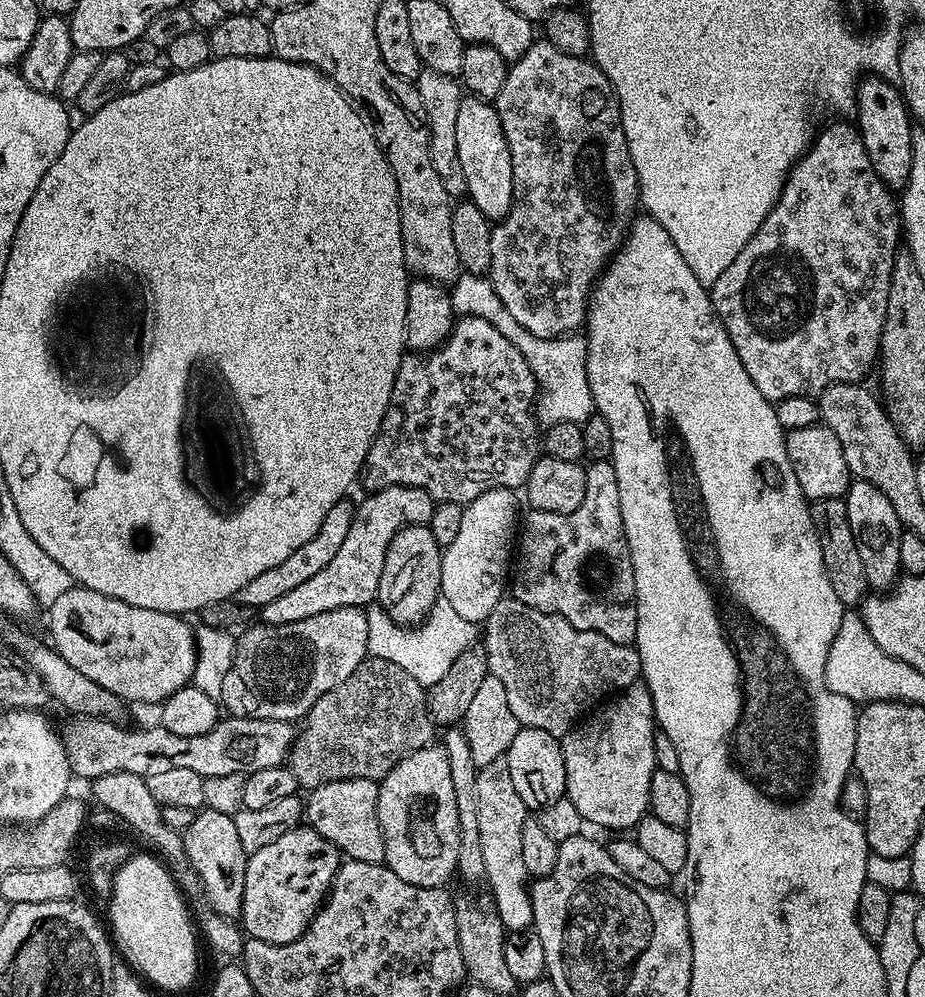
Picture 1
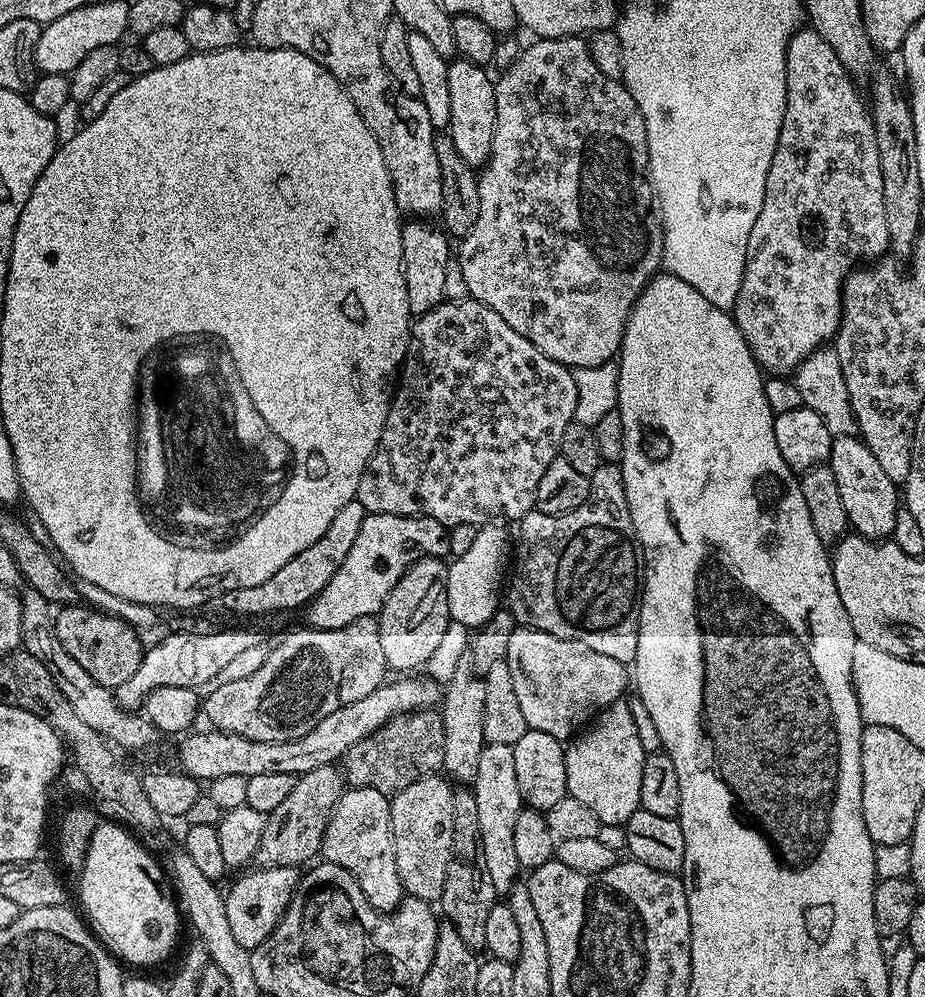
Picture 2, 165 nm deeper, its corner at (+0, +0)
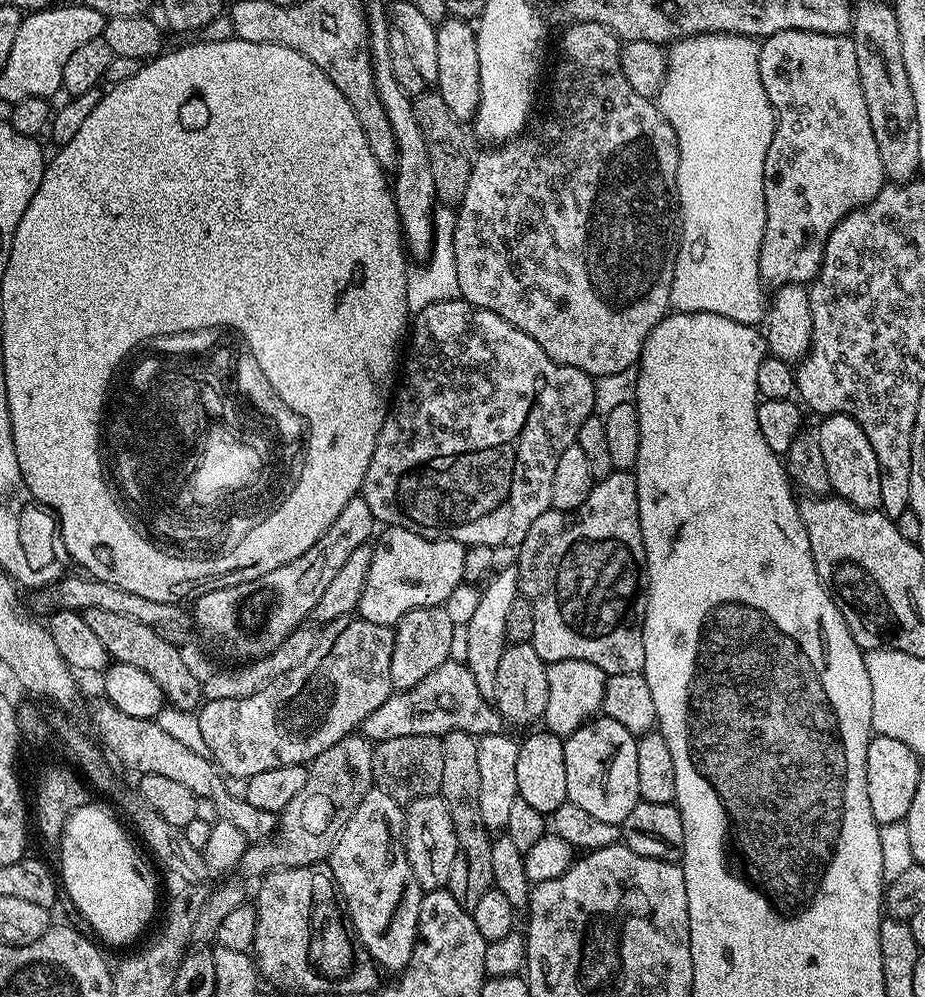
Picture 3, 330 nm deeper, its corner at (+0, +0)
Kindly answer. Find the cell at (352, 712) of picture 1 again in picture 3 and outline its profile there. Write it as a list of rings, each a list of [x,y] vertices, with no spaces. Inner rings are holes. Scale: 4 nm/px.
[[[407,736],[379,741],[372,754],[372,779],[401,806],[423,796],[434,796],[442,786],[442,739],[438,736]]]

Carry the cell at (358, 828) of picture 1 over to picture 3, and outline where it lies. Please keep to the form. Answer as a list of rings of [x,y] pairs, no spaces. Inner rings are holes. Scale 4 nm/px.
[[[373,787],[358,802],[358,810],[346,822],[332,855],[326,863],[332,870],[332,880],[340,890],[342,903],[346,909],[347,919],[352,925],[355,939],[359,947],[366,951],[367,959],[379,966],[385,973],[399,974],[410,962],[410,954],[416,945],[416,927],[418,926],[418,910],[422,889],[418,878],[414,878],[414,870],[410,870],[410,862],[404,849],[404,814],[405,809],[390,794],[381,788]]]

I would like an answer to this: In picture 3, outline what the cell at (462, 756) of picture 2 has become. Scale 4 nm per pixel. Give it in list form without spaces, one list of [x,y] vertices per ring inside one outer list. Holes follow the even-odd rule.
[[[515,566],[502,568],[483,585],[474,615],[471,616],[470,622],[464,625],[466,658],[463,663],[468,665],[470,674],[474,674],[474,682],[478,682],[478,690],[482,690],[485,698],[491,701],[495,701],[496,698],[494,685],[498,682],[498,665],[508,644],[506,618],[510,615],[510,605],[513,604],[514,598],[520,595],[518,570]]]

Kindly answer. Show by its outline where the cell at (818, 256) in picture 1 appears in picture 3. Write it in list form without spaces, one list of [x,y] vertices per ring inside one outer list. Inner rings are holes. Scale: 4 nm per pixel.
[[[786,30],[767,37],[760,44],[758,58],[758,74],[762,78],[762,86],[766,90],[766,98],[776,112],[776,129],[770,142],[770,150],[766,150],[764,163],[764,197],[766,198],[766,226],[764,241],[760,247],[760,279],[765,285],[781,284],[807,285],[818,274],[822,266],[822,254],[826,250],[826,242],[838,226],[842,218],[846,218],[856,208],[868,204],[876,197],[886,183],[882,158],[878,158],[878,142],[874,142],[874,130],[870,130],[870,114],[866,114],[866,98],[862,94],[862,82],[858,78],[858,57],[854,54],[854,42],[851,35],[831,36],[822,32],[806,30]]]

